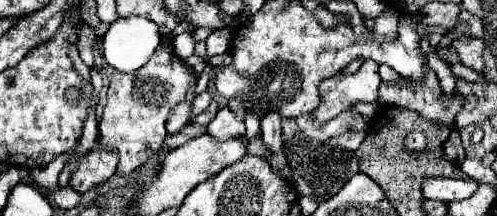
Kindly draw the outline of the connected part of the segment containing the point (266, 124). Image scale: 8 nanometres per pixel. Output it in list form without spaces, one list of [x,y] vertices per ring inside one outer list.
[[[267,114],[261,120],[261,138],[265,142],[265,146],[269,146],[269,150],[273,150],[275,154],[281,152],[283,148],[283,140],[281,140],[281,118],[279,114]]]

